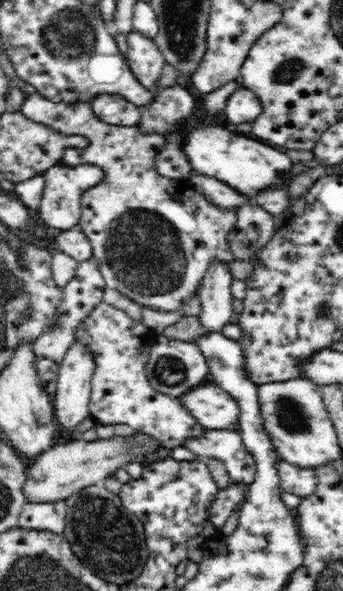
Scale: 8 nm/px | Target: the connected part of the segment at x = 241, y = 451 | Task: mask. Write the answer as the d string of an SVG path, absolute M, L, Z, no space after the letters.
M208 430L199 437L190 437L183 442L183 446L195 454L196 460L208 460L215 458L219 460L227 468L229 478L232 483L240 483L250 485L255 480L256 465L252 454L247 451L241 434L233 432L233 430Z

